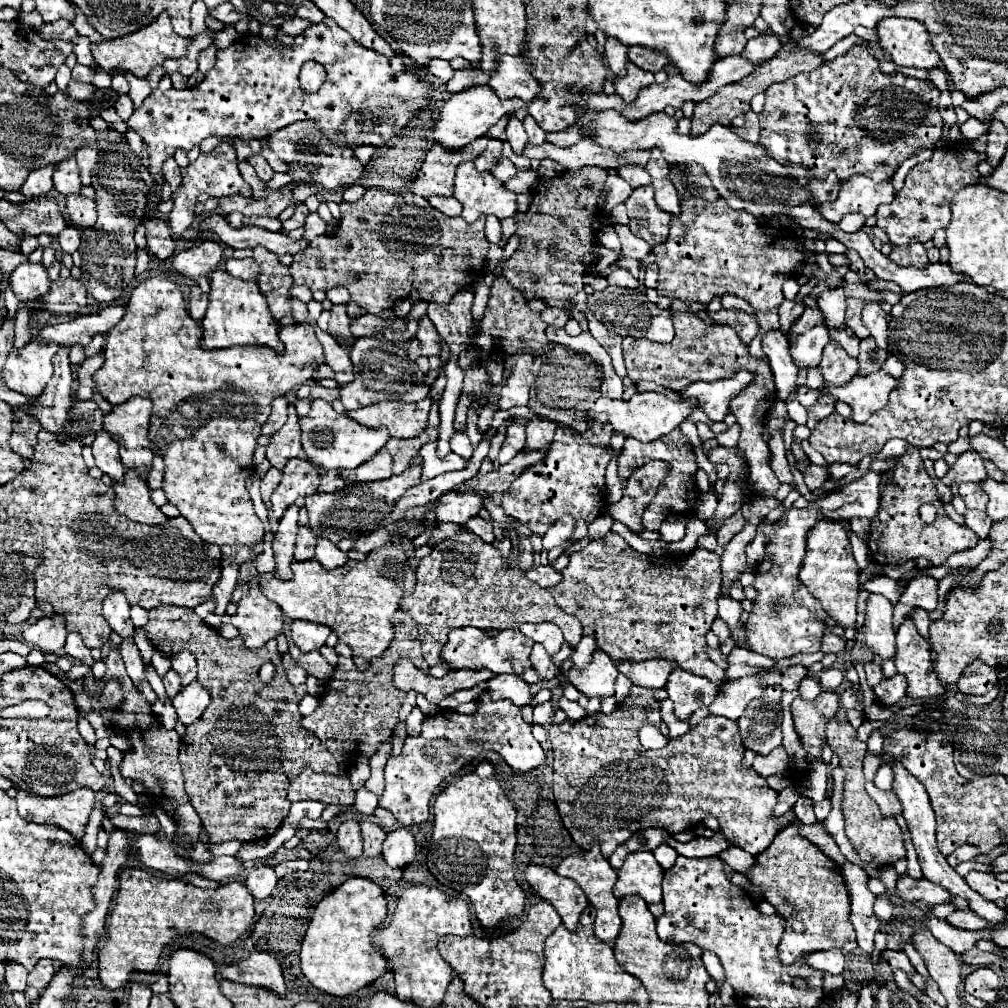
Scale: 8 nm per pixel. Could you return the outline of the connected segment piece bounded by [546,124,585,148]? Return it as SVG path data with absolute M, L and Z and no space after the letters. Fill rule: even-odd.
M573 124L573 126L565 128L563 132L547 133L546 141L561 148L567 148L571 144L577 144L579 138L585 138L585 132L581 132L581 128L577 128L577 124Z

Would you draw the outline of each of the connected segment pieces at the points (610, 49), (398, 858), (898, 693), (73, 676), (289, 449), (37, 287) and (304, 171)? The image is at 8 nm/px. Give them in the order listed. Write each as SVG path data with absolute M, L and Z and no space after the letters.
M609 36L605 42L605 60L607 66L613 70L615 76L625 76L625 62L627 62L627 46L621 44L617 38Z
M397 828L383 842L383 858L389 868L407 868L415 860L415 838L407 828Z
M895 674L893 678L883 678L875 688L875 696L885 704L885 706L891 706L895 704L899 698L905 696L905 688L907 688L907 680L905 676L901 674Z
M77 662L77 664L67 672L65 682L69 684L69 682L79 680L79 678L85 678L85 676L89 676L89 674L91 674L91 668L89 668L89 666L85 666L85 664L81 664L81 662Z
M291 404L289 406L289 418L287 418L285 426L271 436L271 444L267 446L267 460L271 462L273 468L283 470L283 466L291 458L303 456L299 434L301 434L301 430L299 430L299 418L297 418L295 406Z
M25 262L11 272L11 290L15 292L19 302L33 302L39 300L49 292L49 276L43 264Z
M303 120L295 122L287 128L281 128L279 132L271 134L267 138L269 148L291 166L291 178L293 182L313 182L317 188L323 190L335 190L335 188L345 188L357 182L357 178L363 172L361 162L355 158L351 148L341 148L335 146L327 140L327 136L317 130L313 120Z

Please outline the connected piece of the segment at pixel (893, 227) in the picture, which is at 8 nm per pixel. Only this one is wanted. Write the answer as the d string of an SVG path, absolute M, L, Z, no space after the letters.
M951 143L934 151L931 160L917 164L905 178L903 190L895 196L891 204L881 204L877 208L877 226L889 236L889 242L895 246L927 242L933 232L947 228L951 220L951 198L964 186L976 184L980 177L977 164L987 156L976 151L971 145Z

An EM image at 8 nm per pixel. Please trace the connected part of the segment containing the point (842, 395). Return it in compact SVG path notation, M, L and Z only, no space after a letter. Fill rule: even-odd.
M883 370L869 376L855 376L849 384L839 388L825 386L829 394L837 396L853 408L855 422L865 422L873 412L881 410L887 404L889 392L893 392L893 388L897 388L897 380Z

